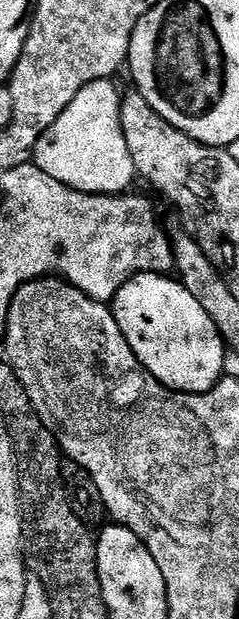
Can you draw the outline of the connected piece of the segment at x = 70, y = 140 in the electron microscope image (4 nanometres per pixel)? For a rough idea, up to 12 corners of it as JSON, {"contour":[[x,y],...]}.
{"contour":[[90,83],[37,141],[34,164],[86,195],[137,172],[123,95]]}

